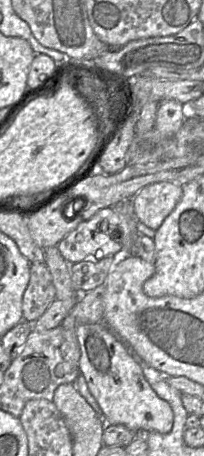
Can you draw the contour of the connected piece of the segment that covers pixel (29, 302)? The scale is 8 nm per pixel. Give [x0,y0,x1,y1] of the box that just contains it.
[22,263,56,323]

